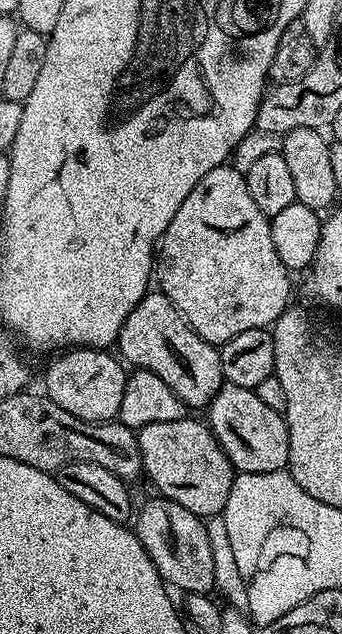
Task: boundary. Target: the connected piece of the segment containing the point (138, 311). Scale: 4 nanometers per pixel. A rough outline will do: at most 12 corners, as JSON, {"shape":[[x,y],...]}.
{"shape":[[159,289],[114,347],[129,368],[207,408],[225,384],[217,344]]}

